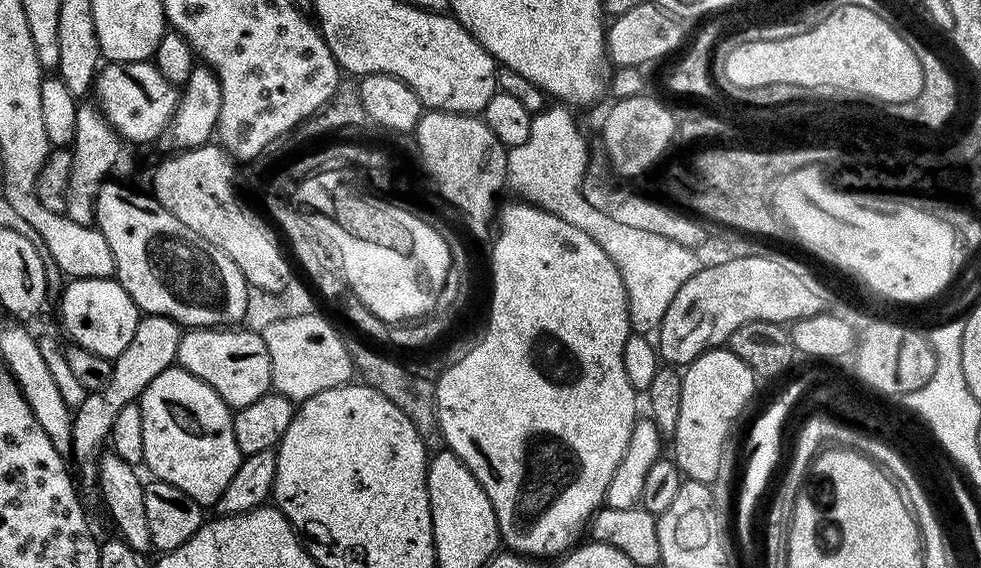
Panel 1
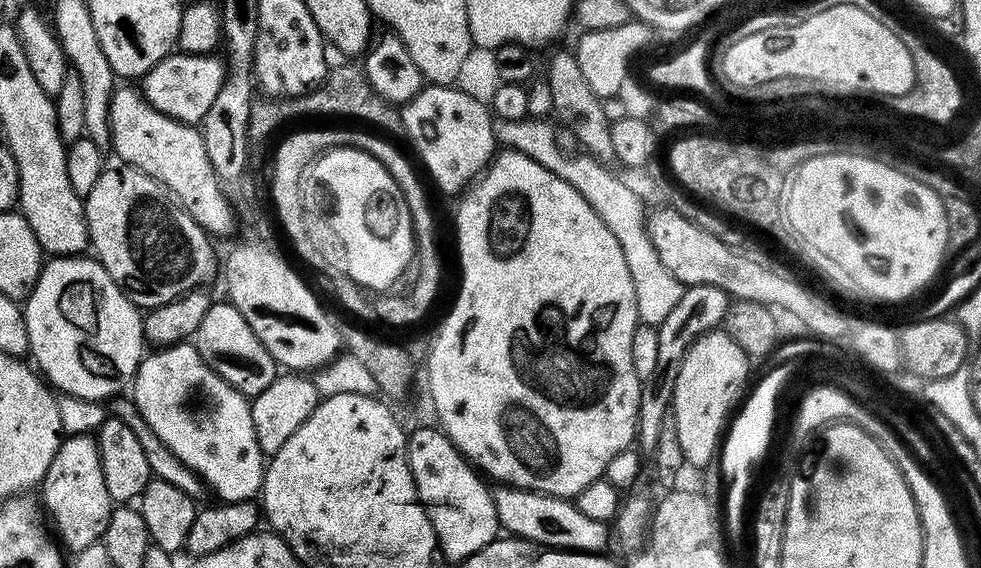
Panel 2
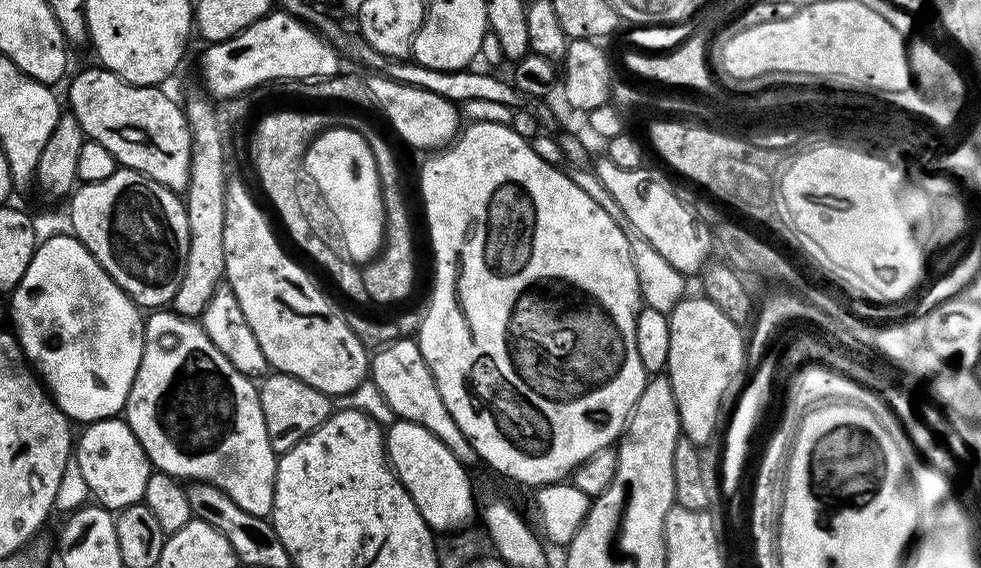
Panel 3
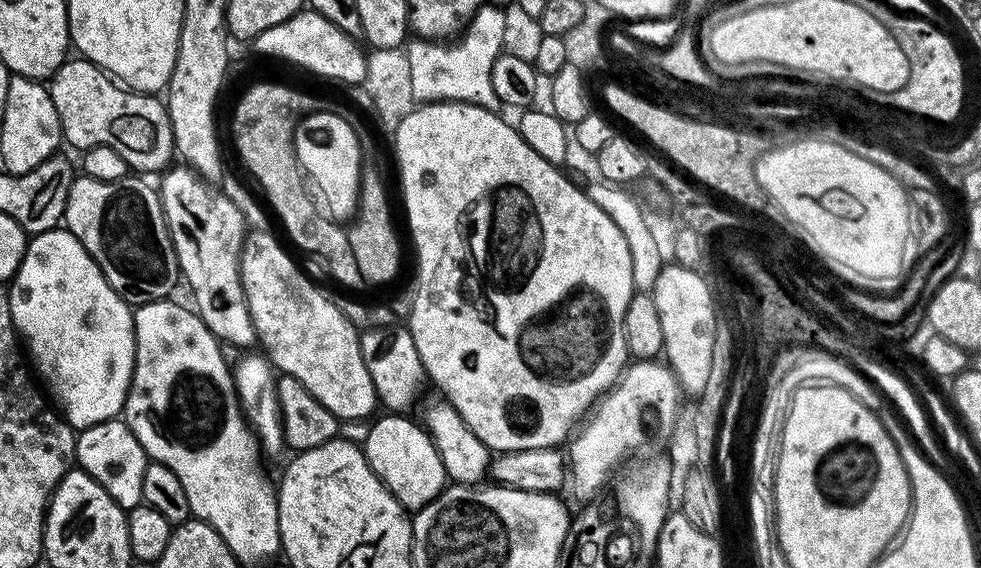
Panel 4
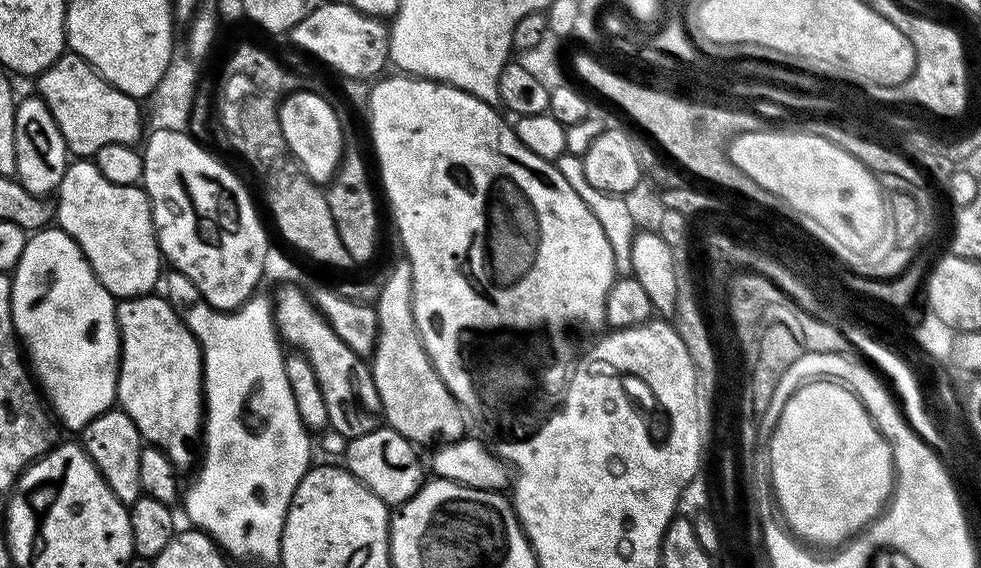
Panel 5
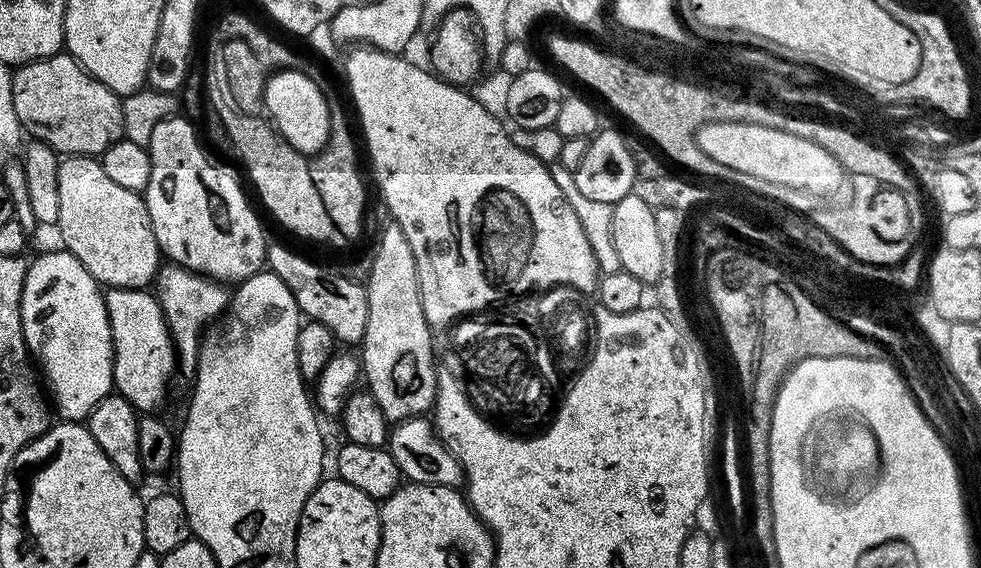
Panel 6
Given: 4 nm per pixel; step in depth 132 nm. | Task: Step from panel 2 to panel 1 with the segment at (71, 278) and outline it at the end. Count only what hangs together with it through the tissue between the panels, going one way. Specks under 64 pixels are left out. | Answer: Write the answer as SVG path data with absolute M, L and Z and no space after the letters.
M114 278L71 279L64 287L58 303L60 316L68 337L96 356L115 360L128 346L140 319L140 311L125 288Z

